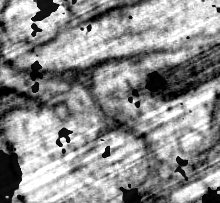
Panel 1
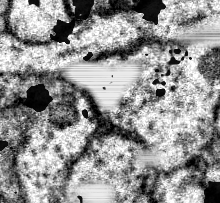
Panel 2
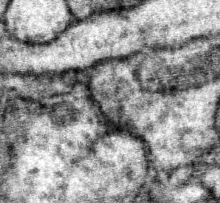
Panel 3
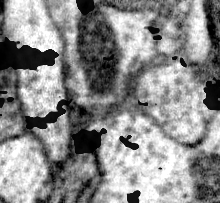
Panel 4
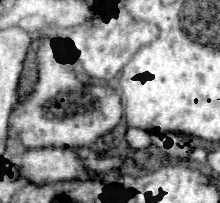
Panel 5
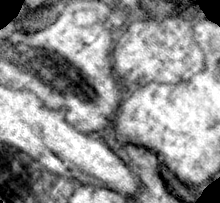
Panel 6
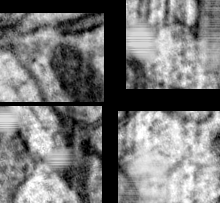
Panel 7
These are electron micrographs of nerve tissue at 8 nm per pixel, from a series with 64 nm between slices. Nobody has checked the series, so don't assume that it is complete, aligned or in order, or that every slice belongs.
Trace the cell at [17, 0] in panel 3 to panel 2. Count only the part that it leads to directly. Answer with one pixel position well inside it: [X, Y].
[38, 13]

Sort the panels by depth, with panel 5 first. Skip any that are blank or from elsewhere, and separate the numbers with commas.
5, 7, 4, 6, 1, 3, 2

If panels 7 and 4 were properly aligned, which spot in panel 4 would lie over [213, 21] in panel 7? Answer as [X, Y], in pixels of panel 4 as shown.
[217, 71]

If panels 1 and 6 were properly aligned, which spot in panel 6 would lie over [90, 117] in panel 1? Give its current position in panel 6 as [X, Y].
[135, 105]

